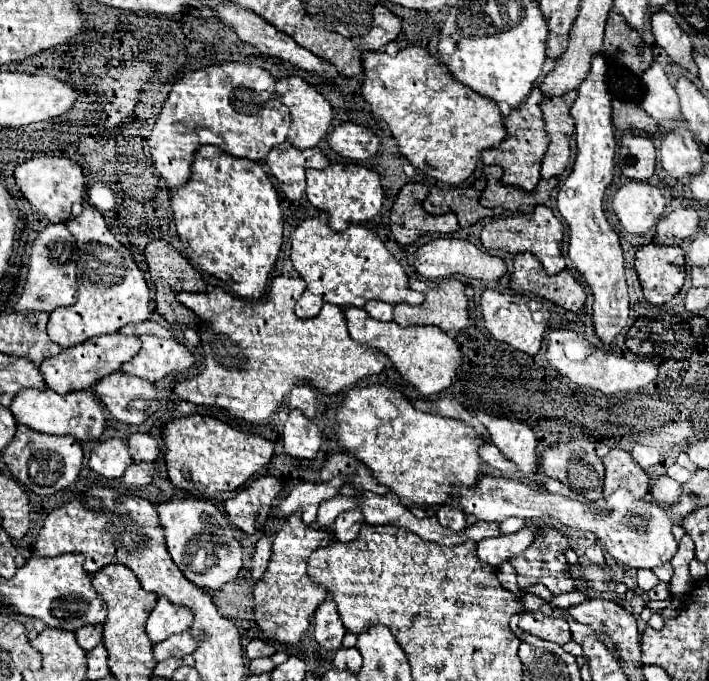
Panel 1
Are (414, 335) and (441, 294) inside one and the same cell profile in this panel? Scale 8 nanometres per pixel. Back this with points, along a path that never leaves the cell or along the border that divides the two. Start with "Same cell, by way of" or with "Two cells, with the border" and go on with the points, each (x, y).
Two cells, with the border (393, 321), (403, 328), (420, 325), (438, 326), (441, 330), (451, 334)

